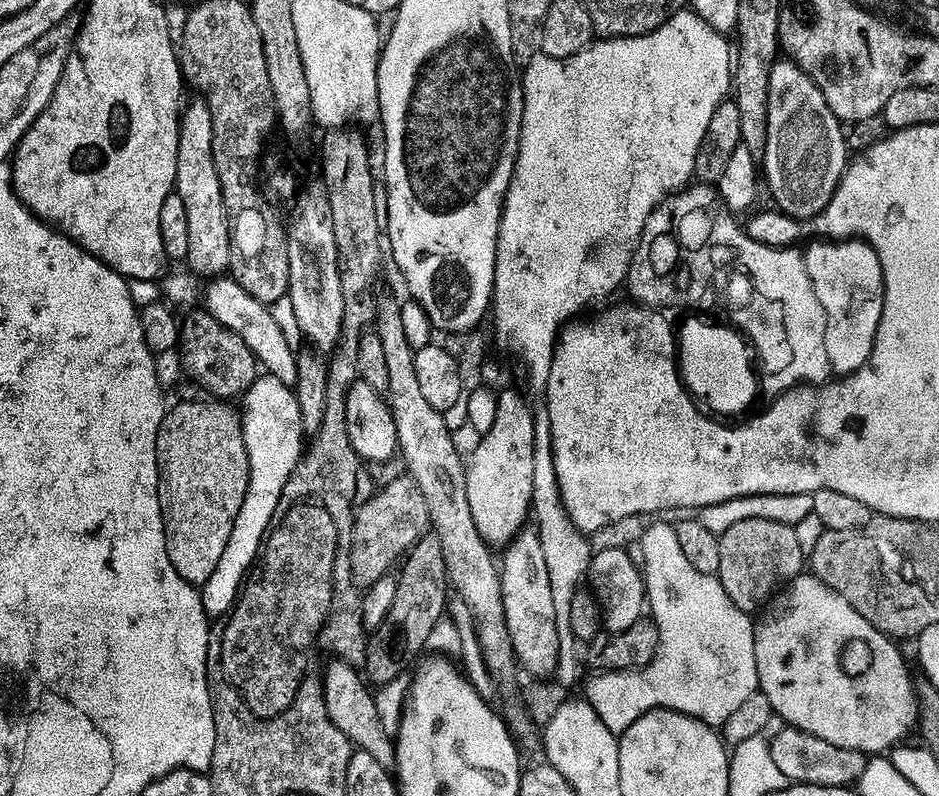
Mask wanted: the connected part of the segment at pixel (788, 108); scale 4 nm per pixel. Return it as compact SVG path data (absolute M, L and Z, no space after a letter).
M788 62L788 64L780 64L772 72L772 80L767 83L768 91L770 93L770 101L767 103L767 111L770 115L768 132L770 135L770 151L767 153L768 158L768 184L766 180L766 188L772 191L772 196L776 199L775 207L784 215L792 217L793 221L800 222L800 220L812 220L815 216L820 216L828 209L831 209L832 200L836 197L836 192L840 189L840 183L844 180L844 173L850 167L850 155L848 156L848 140L844 137L846 131L845 125L834 114L834 110L828 104L828 99L822 94L822 90L811 80L808 75L804 73L801 68L797 68L795 63Z

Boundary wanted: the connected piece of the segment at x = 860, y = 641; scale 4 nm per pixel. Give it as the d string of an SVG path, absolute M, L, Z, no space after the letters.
M823 582L808 584L797 594L792 609L765 636L763 633L758 663L761 689L772 703L772 712L795 731L822 738L830 746L880 758L891 748L901 747L900 742L915 730L922 713L922 700L918 694L916 697L908 664L896 648L834 589Z

